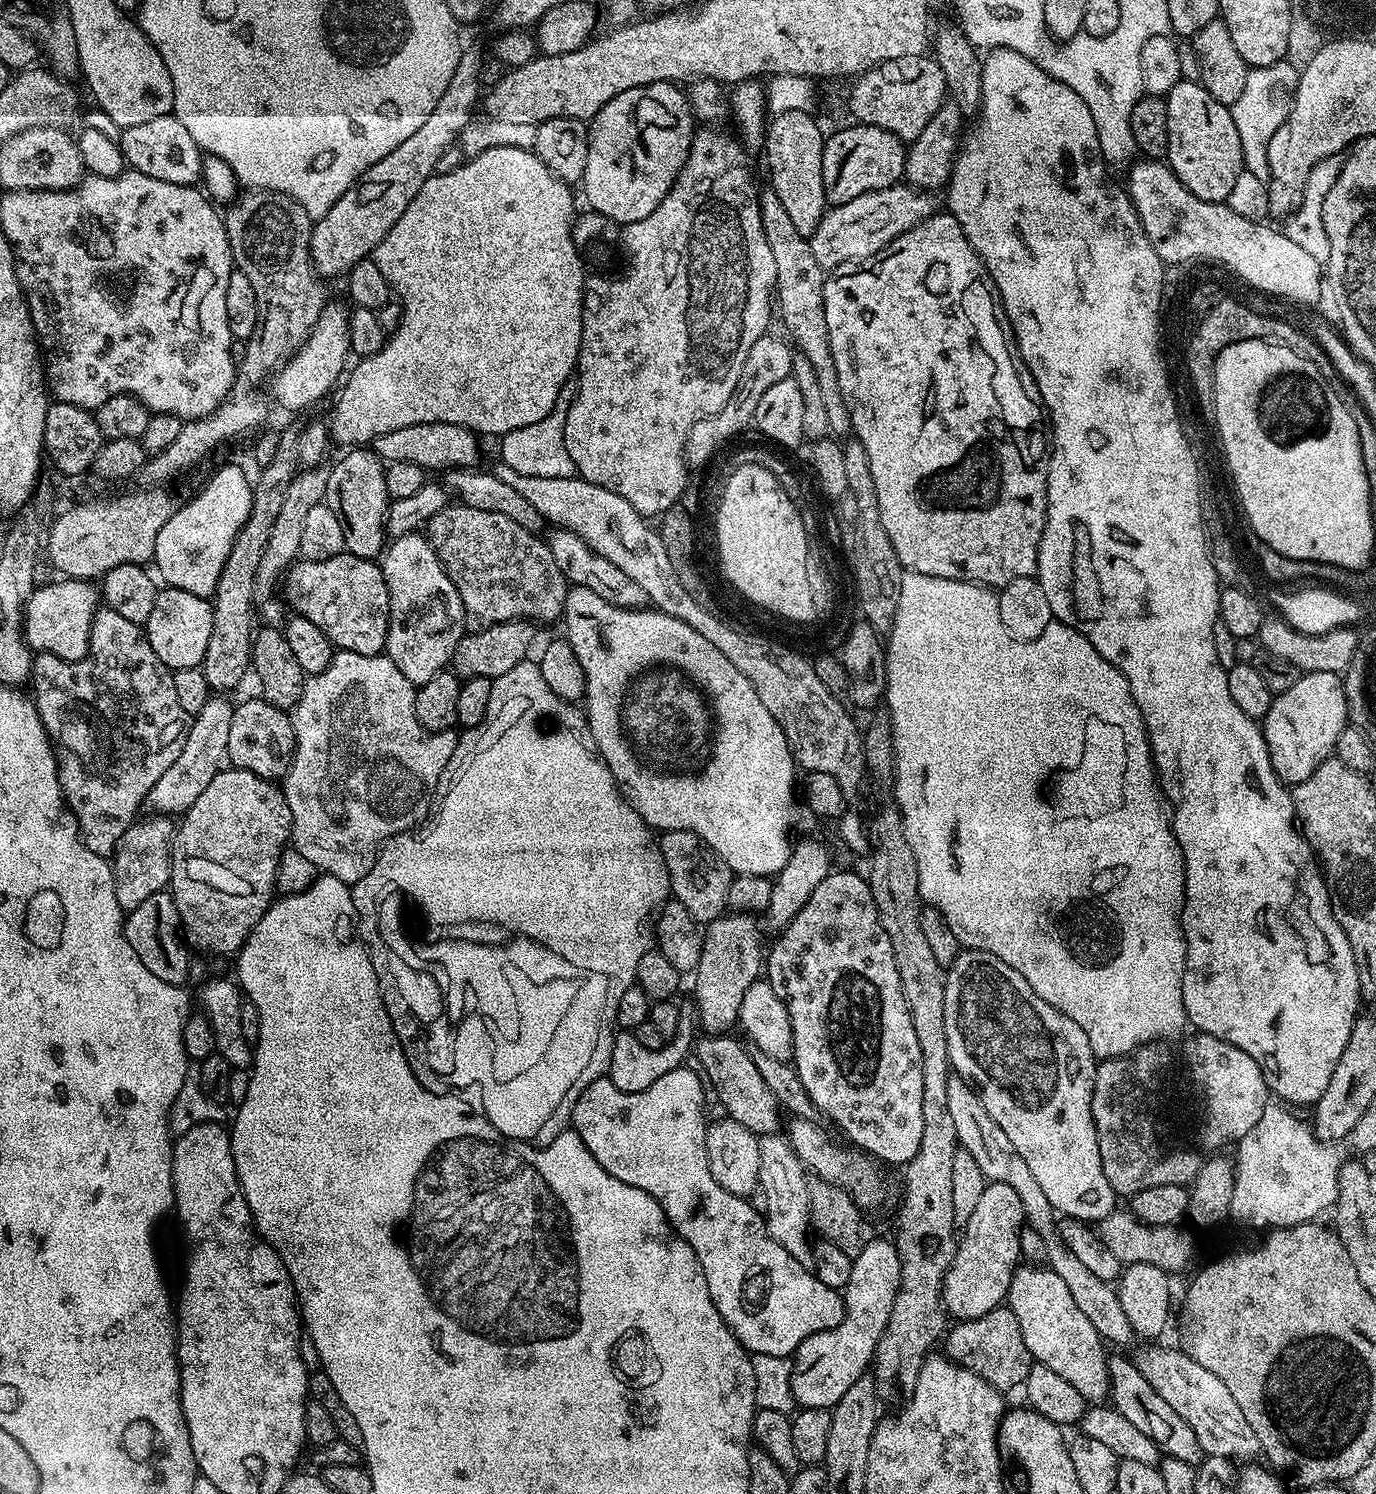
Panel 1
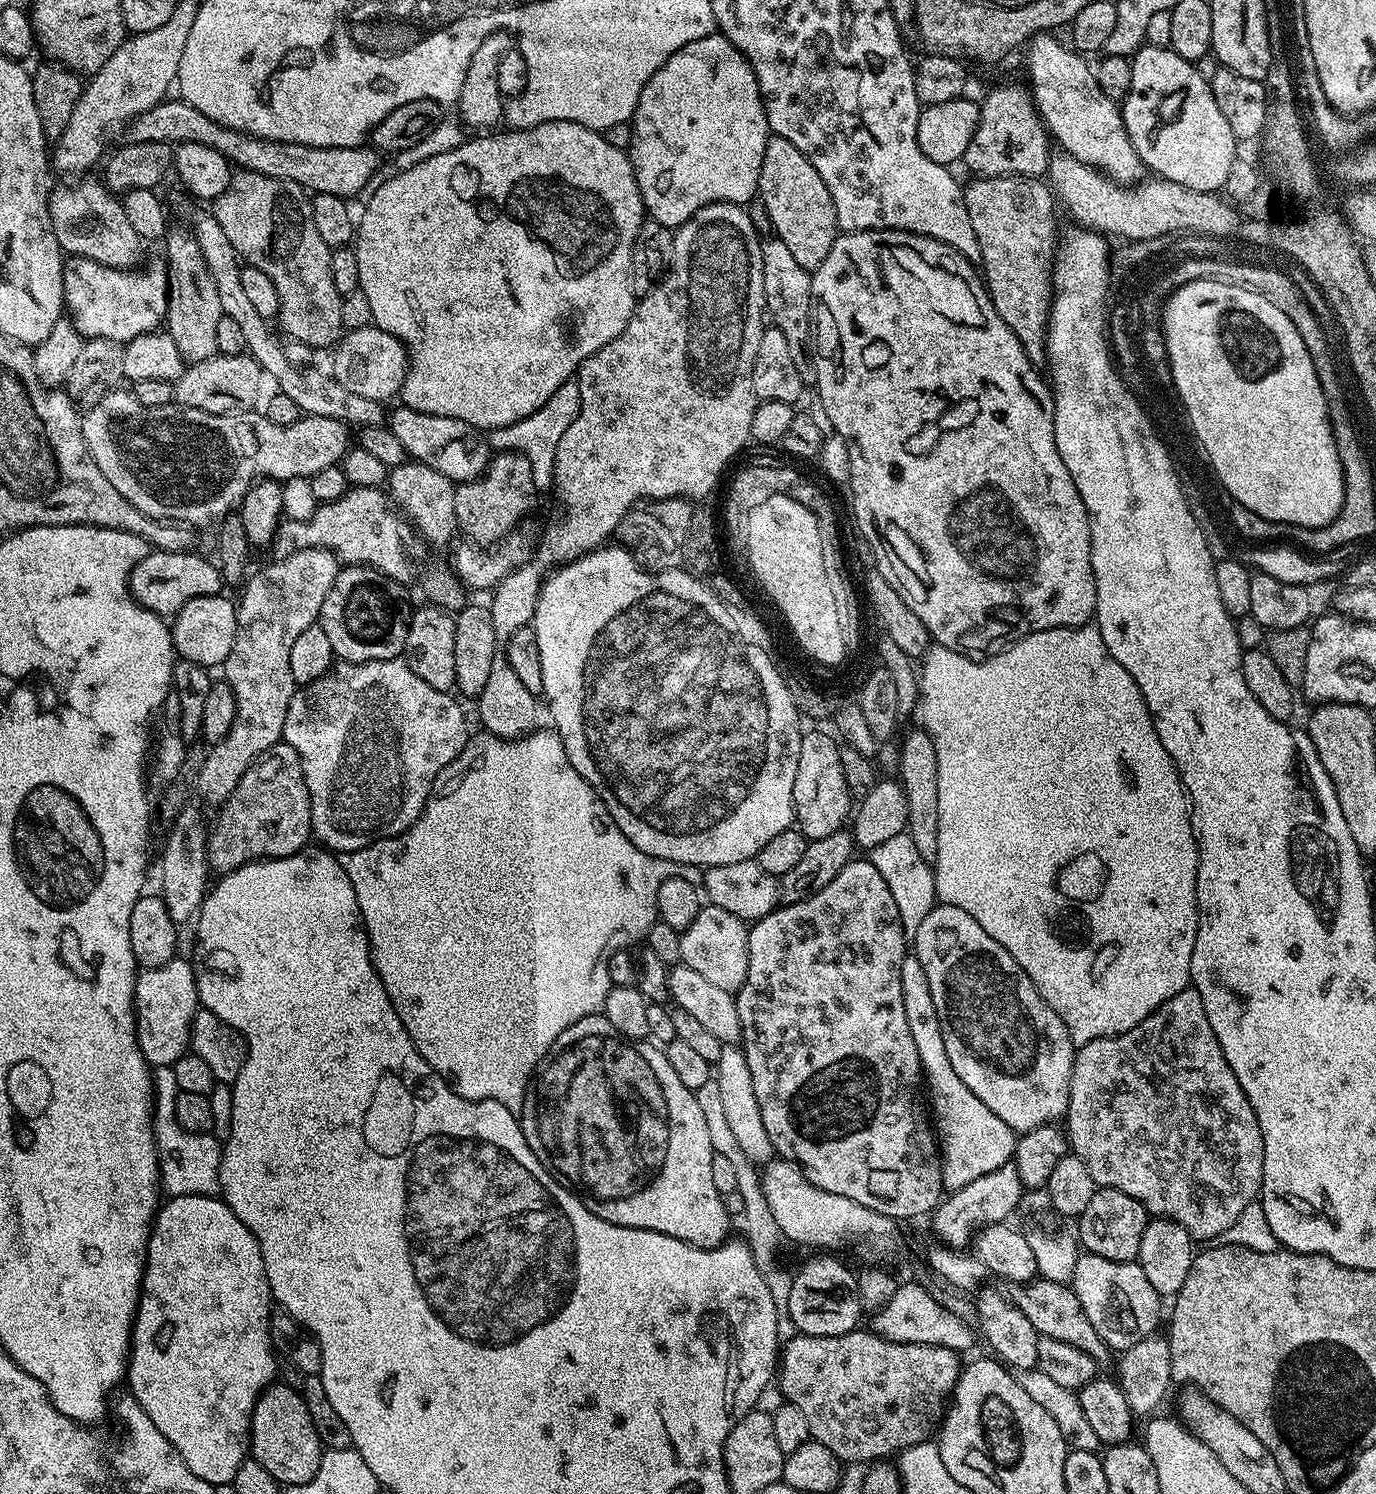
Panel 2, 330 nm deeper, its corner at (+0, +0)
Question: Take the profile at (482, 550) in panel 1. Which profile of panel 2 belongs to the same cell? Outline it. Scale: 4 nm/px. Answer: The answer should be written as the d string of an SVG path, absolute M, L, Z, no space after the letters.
M497 451L488 461L488 468L474 480L466 480L456 484L454 494L454 514L461 533L465 532L467 539L476 546L496 546L505 536L521 527L520 519L532 508L532 499L538 496L534 486L530 462L520 452Z

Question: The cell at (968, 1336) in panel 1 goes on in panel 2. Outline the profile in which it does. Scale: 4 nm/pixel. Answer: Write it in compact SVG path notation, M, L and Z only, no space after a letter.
M857 1330L847 1332L841 1336L806 1336L796 1334L794 1337L783 1345L782 1351L778 1356L778 1369L780 1368L780 1392L785 1401L798 1410L802 1410L802 1415L806 1417L806 1426L810 1426L810 1437L817 1440L822 1446L826 1446L842 1462L847 1462L852 1466L860 1466L867 1462L876 1462L881 1458L888 1458L901 1450L923 1444L929 1439L928 1436L937 1431L938 1425L943 1421L946 1415L946 1405L950 1397L956 1390L956 1383L962 1371L961 1353L956 1352L953 1348L941 1348L939 1344L899 1344L893 1340L884 1340L871 1330Z

